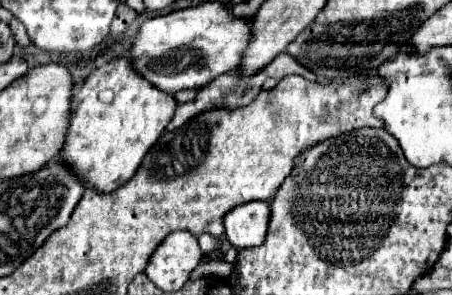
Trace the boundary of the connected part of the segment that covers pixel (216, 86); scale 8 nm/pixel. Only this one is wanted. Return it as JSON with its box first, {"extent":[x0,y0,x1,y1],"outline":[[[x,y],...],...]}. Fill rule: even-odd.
{"extent":[166,53,316,131],"outline":[[[280,53],[274,61],[270,61],[266,67],[262,67],[258,73],[254,73],[254,75],[250,75],[250,77],[244,77],[240,71],[238,71],[238,73],[226,73],[226,77],[218,77],[218,81],[210,81],[210,85],[204,85],[194,101],[178,105],[178,109],[176,109],[176,113],[174,113],[174,119],[170,121],[170,125],[168,125],[166,129],[168,129],[168,131],[170,131],[170,129],[176,129],[176,127],[184,125],[190,117],[202,113],[202,111],[206,111],[206,109],[212,109],[214,105],[222,105],[222,107],[226,107],[226,109],[234,109],[234,107],[248,105],[248,103],[254,101],[254,97],[260,93],[262,83],[264,83],[268,77],[282,79],[284,75],[292,75],[292,73],[316,81],[316,75],[314,75],[310,69],[306,69],[304,65],[298,65],[298,61],[296,61],[294,57],[290,57],[288,53]],[[284,65],[286,65],[286,71],[284,71]]]}

